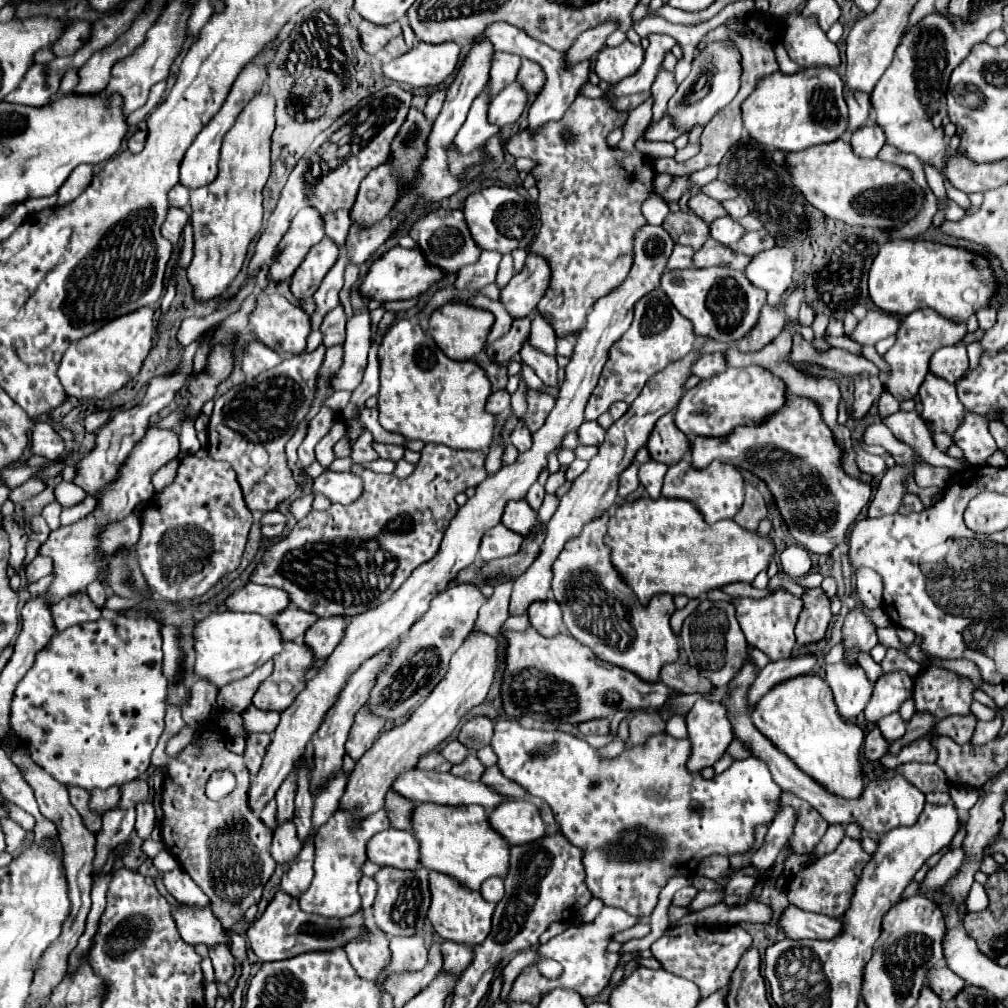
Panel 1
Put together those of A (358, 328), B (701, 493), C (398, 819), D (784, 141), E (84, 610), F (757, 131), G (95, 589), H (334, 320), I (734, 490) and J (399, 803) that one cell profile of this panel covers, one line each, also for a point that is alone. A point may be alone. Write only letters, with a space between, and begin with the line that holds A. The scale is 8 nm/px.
A
B I
C J
D F
E
G
H

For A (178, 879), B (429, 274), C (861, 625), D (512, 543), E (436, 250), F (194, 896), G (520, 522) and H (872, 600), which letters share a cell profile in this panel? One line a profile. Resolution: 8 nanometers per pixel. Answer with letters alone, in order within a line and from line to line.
A F
B
C
D
E
G
H

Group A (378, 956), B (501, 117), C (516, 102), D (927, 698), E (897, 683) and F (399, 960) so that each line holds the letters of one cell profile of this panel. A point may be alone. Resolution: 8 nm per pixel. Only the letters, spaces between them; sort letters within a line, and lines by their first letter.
A
B C
D
E
F

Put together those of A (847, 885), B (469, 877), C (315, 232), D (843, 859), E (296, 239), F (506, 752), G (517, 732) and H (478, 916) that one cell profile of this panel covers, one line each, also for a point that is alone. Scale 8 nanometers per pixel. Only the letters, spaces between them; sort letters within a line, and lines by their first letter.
A D
B
C E
F G
H

